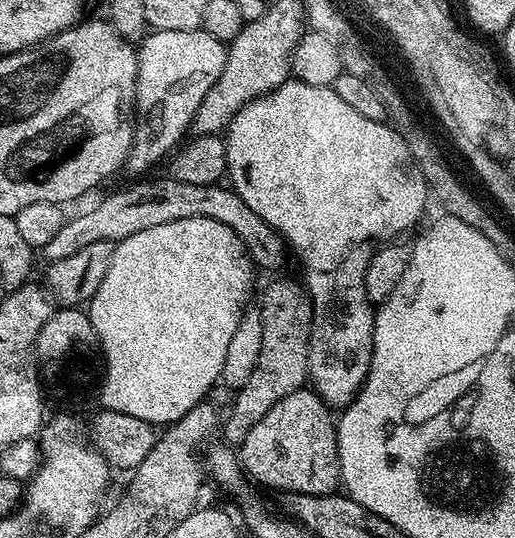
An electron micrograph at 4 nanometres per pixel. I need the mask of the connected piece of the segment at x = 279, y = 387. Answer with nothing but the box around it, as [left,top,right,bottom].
[222,278,312,444]

